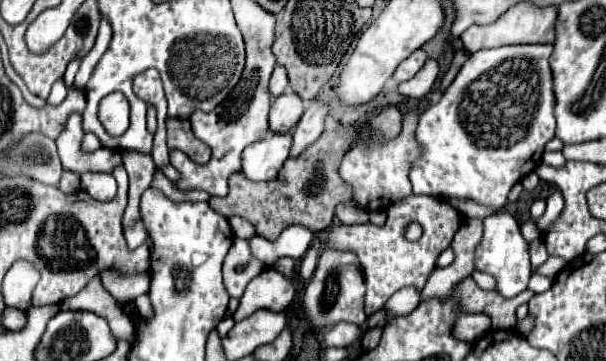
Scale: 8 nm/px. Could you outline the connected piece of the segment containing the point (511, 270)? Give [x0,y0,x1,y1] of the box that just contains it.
[475,211,531,299]

